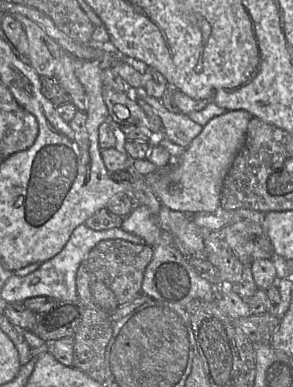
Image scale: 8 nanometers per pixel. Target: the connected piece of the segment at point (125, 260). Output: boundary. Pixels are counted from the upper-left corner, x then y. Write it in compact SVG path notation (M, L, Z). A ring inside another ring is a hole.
M121 239L100 241L81 262L76 274L77 299L86 307L95 307L91 293L91 285L96 281L103 282L114 293L118 304L126 304L142 294L141 286L144 272L153 257L153 248L146 244L135 244Z

